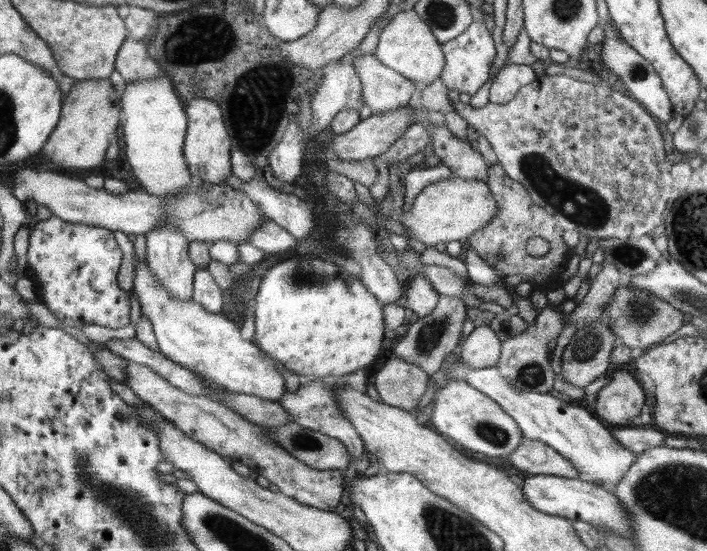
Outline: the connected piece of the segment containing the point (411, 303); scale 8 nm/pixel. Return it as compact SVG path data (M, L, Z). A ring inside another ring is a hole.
M422 274L411 276L406 288L406 299L402 300L405 308L414 311L419 318L429 316L435 310L440 295Z

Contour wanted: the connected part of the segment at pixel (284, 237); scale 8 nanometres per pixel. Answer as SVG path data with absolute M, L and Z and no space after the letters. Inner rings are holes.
M269 219L258 230L254 230L246 240L267 254L282 254L288 250L295 251L296 241L294 235Z

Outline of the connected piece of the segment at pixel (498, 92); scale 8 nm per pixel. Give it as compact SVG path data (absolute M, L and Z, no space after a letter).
M510 64L500 69L490 88L489 102L506 104L516 96L524 86L531 84L537 77L531 65Z

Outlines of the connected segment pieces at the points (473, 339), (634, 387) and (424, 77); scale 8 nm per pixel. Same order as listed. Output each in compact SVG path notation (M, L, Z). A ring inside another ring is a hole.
M478 326L460 342L459 362L468 369L496 367L502 342L489 326Z
M618 370L595 399L593 414L599 420L624 427L640 414L646 395L630 372Z
M401 10L382 28L375 56L384 66L392 68L414 84L430 85L439 78L445 65L441 44L431 33L428 24L414 10Z

